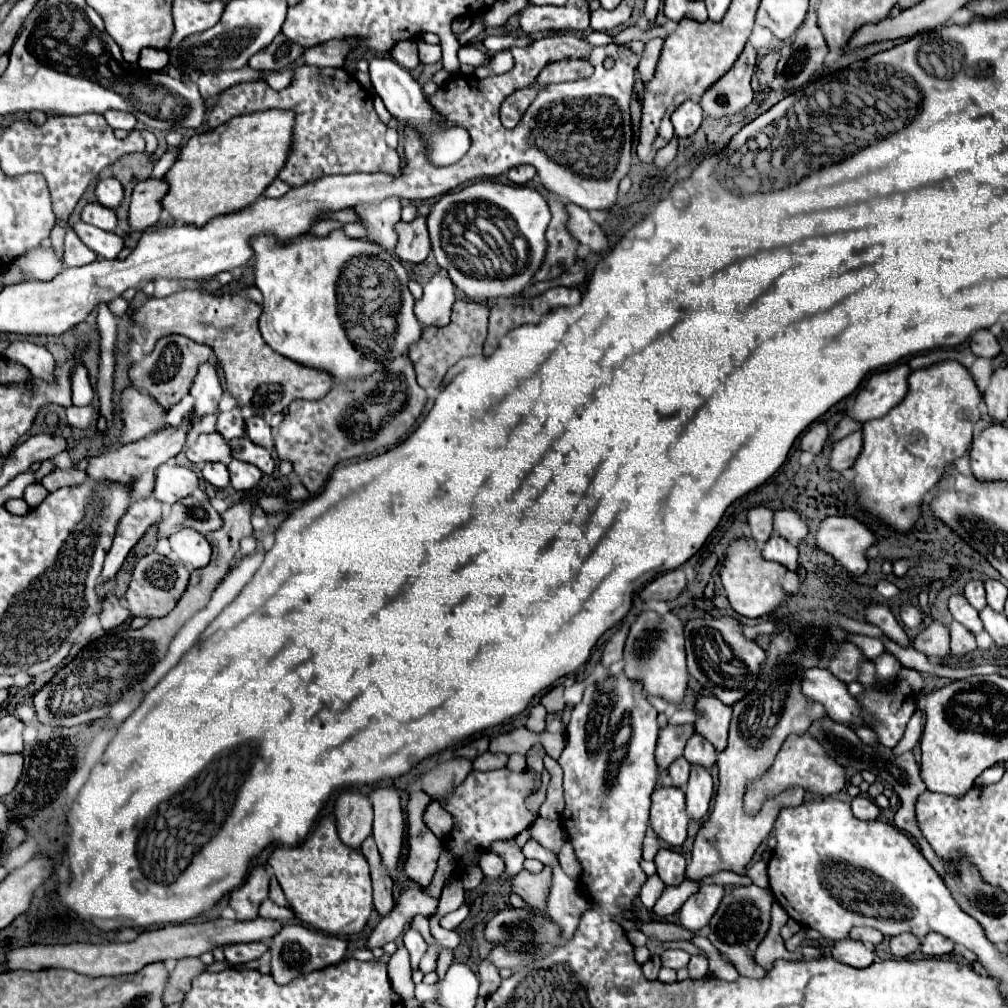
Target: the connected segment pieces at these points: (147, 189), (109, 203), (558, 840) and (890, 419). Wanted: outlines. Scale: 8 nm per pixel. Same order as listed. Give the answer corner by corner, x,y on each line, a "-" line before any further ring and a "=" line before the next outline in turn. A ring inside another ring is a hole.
266,110
262,114
232,118
220,128
210,130
210,134
218,134
218,142
210,142
208,132
194,134
178,150
176,162
162,180
144,180
134,186
128,208
130,228
136,232
152,228
158,222
162,208
174,220
204,226
216,216
224,216
254,204
286,162
292,126
294,114
290,110
=
104,178
96,186
96,198
106,208
112,208
112,210
118,208
118,204
122,202
122,196
124,196
122,184
116,178
=
538,818
531,829
531,838
552,852
560,852
566,840
566,831
560,821
=
944,360
930,368
914,370
908,378
908,384
910,390
898,406
894,406
882,418
864,422
862,432
854,432
838,440
830,454
830,468
834,472
844,472
854,464
852,468
856,476
852,484
858,488
858,496
856,496
858,506
864,508
868,514
876,516
878,520
882,520
888,528
896,532
908,532
916,526
916,522
922,516
920,512
926,494
944,476
946,466
954,464
960,456
968,452
972,444
972,426
978,420
978,402
982,400
982,394
978,392
972,374
956,360

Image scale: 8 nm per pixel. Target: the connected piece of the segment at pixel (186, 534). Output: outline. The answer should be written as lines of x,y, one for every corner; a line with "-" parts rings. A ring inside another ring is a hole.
178,530
178,534
172,534
170,538
172,552
188,566
188,570
196,570
208,564
210,560
210,544
204,534
198,534
196,530

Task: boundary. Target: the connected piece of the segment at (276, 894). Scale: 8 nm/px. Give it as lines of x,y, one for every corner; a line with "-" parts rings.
274,876
270,878
270,900
276,902
278,906
286,906
284,892
282,892
282,888
280,888
280,884
278,884
278,880

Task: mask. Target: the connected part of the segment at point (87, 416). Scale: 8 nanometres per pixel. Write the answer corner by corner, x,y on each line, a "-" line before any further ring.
88,404
88,406
71,406
66,409
68,424
80,430
88,430
96,420
98,420
98,404

